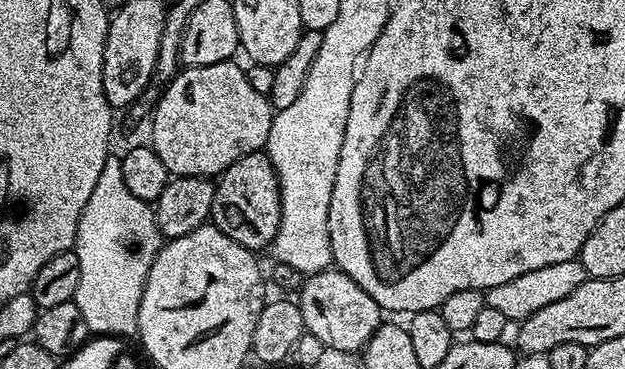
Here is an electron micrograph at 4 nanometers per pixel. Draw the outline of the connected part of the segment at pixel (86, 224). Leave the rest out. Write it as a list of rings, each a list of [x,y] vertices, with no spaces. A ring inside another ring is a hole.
[[[114,153],[107,155],[104,169],[100,169],[100,178],[84,205],[84,213],[80,213],[80,225],[76,229],[76,241],[72,248],[80,265],[80,281],[76,285],[72,302],[76,309],[80,309],[80,317],[84,317],[84,325],[88,325],[91,333],[95,336],[137,336],[140,297],[144,293],[152,261],[158,256],[163,242],[164,236],[158,227],[153,206],[140,201],[140,197],[132,197],[128,185],[124,185],[121,158]]]

